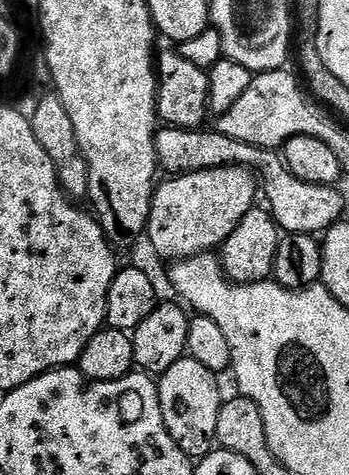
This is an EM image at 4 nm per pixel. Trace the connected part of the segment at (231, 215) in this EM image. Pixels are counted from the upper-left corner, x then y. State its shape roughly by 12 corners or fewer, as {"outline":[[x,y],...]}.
{"outline":[[247,166],[172,175],[145,235],[164,262],[216,251],[256,207]]}

